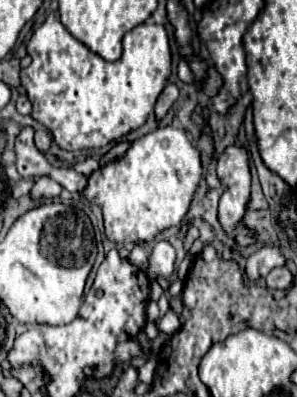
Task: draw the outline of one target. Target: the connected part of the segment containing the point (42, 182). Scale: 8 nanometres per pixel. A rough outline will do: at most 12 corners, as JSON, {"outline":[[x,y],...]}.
{"outline":[[38,177],[30,189],[32,199],[54,199],[62,185],[50,177]]}

